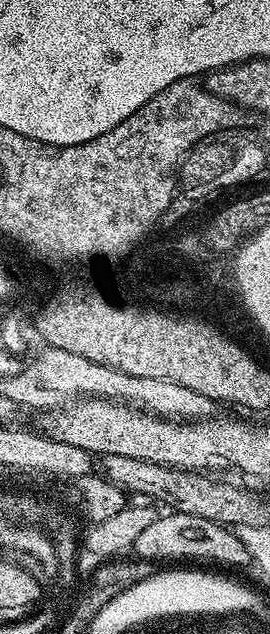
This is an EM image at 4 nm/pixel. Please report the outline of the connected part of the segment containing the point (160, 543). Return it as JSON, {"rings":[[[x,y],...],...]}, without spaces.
{"rings":[[[175,510],[173,514],[159,514],[158,519],[136,539],[132,551],[137,558],[151,561],[207,559],[210,563],[227,563],[230,567],[247,562],[246,549],[229,526],[190,515],[186,511]]]}

